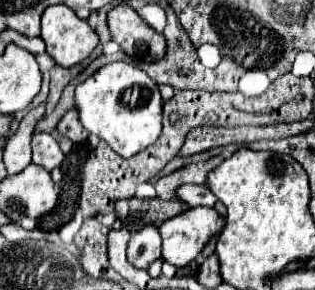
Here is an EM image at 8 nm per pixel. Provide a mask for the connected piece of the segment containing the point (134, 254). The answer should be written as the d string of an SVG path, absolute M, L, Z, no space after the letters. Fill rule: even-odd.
M149 224L141 228L129 242L129 260L137 268L147 268L153 260L161 258L161 236L157 226Z

